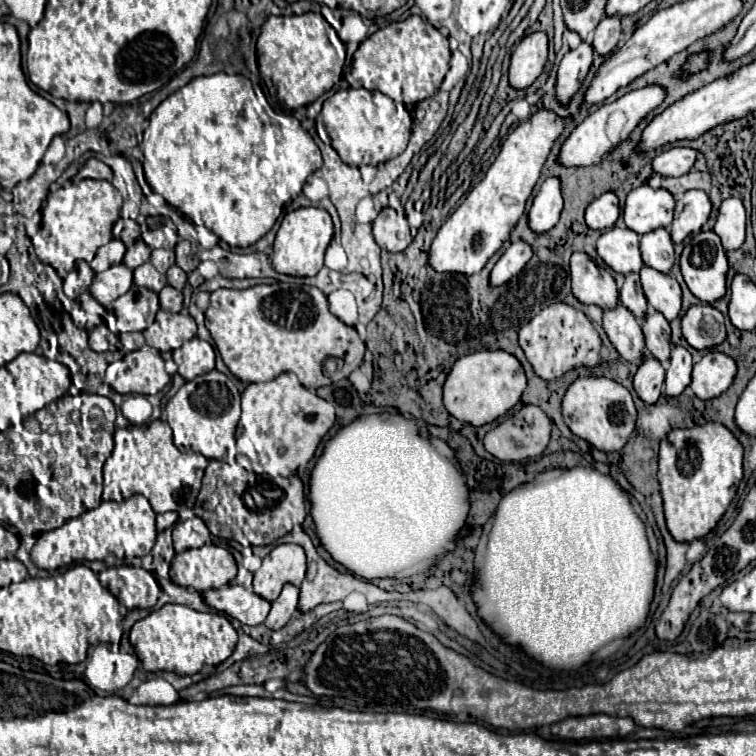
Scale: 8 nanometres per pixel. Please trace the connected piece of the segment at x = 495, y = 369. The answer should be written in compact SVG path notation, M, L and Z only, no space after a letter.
M484 350L462 356L452 366L444 384L446 410L472 426L484 426L498 416L504 416L526 390L526 374L520 360L504 350Z

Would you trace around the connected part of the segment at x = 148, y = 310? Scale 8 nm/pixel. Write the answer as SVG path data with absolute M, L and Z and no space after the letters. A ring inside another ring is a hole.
M132 286L124 296L116 298L112 302L111 307L107 309L104 322L108 329L116 335L126 332L142 332L144 328L147 328L154 322L159 308L159 297L154 292L150 292L148 288Z

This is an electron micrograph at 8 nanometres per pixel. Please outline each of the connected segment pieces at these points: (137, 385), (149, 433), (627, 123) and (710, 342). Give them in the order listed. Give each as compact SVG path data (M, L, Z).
M144 346L126 354L122 360L108 364L106 384L118 394L158 394L170 376L164 370L164 360L158 350Z
M154 420L142 426L118 428L114 432L114 442L112 456L104 464L103 501L120 502L132 494L142 494L150 500L156 514L194 506L208 460L202 454L182 454L174 446L172 430L166 422Z
M646 86L640 90L634 90L622 98L618 98L612 104L602 104L596 112L592 112L582 124L578 124L572 134L564 140L560 154L558 154L558 164L562 166L590 166L598 164L608 152L612 152L620 142L628 138L628 134L638 126L638 122L658 104L662 104L666 92L662 86Z
M690 306L682 318L682 334L696 350L714 348L726 340L724 316L714 306Z

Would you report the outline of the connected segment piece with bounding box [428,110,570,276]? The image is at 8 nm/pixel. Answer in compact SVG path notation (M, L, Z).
M540 110L508 136L508 140L502 144L502 152L486 172L484 180L474 186L466 200L438 230L428 256L428 264L436 272L456 272L466 276L478 274L492 254L502 248L524 212L526 200L538 182L540 170L546 162L546 156L550 154L554 140L568 122L570 120L562 120L554 112Z

